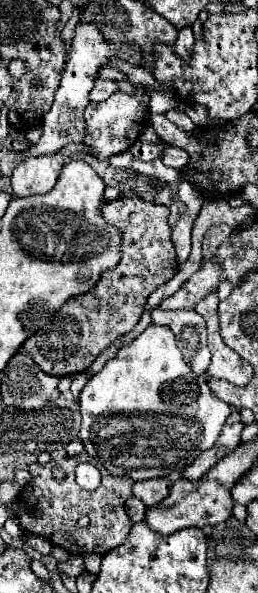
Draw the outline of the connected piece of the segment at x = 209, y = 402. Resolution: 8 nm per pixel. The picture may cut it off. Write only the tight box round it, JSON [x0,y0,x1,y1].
[79,324,231,482]

